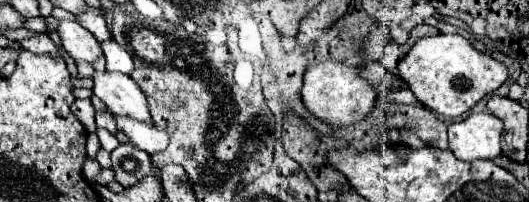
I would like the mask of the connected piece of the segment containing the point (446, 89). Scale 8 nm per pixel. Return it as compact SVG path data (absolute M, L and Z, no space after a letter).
M460 34L420 38L398 62L398 72L414 96L444 118L458 118L466 114L484 96L498 90L508 78L508 68L502 62L476 50L468 38Z

